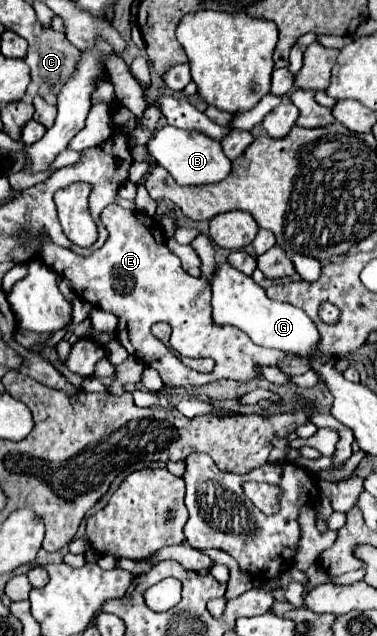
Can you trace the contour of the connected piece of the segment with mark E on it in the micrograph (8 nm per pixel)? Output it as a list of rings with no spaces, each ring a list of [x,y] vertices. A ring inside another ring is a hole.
[[[117,205],[117,209],[109,207],[107,215],[101,215],[101,219],[111,231],[111,245],[103,245],[89,257],[79,257],[49,241],[49,235],[41,231],[39,259],[45,261],[45,265],[57,275],[69,279],[75,295],[107,313],[113,313],[119,319],[115,333],[117,341],[129,351],[129,355],[143,359],[143,363],[153,367],[167,387],[205,385],[223,377],[249,381],[259,377],[255,373],[255,365],[277,365],[279,359],[285,357],[285,353],[277,349],[265,349],[251,343],[249,335],[241,333],[241,329],[233,325],[217,325],[213,321],[209,281],[191,277],[181,269],[179,257],[165,245],[167,239],[153,217],[135,209],[127,211]],[[157,321],[165,321],[173,327],[173,349],[187,357],[211,357],[215,361],[215,369],[211,373],[199,373],[185,367],[179,357],[151,335],[151,325]]]

